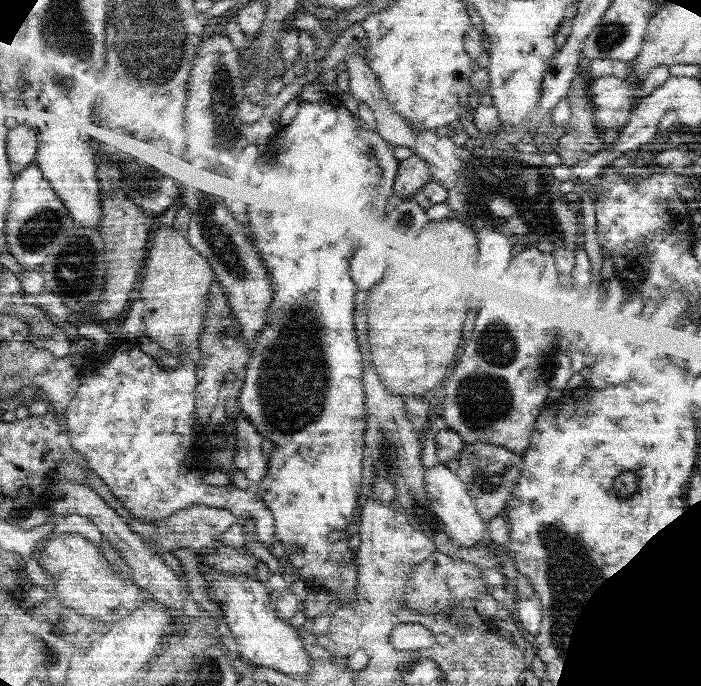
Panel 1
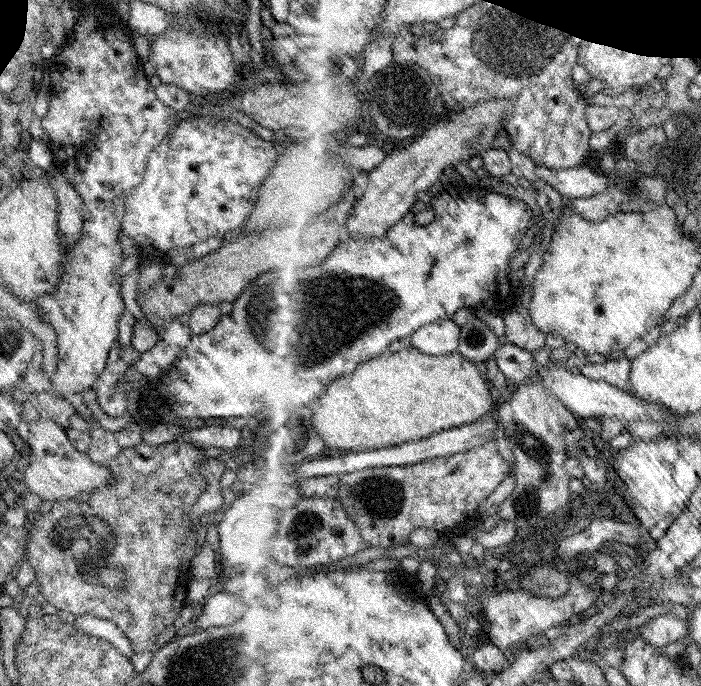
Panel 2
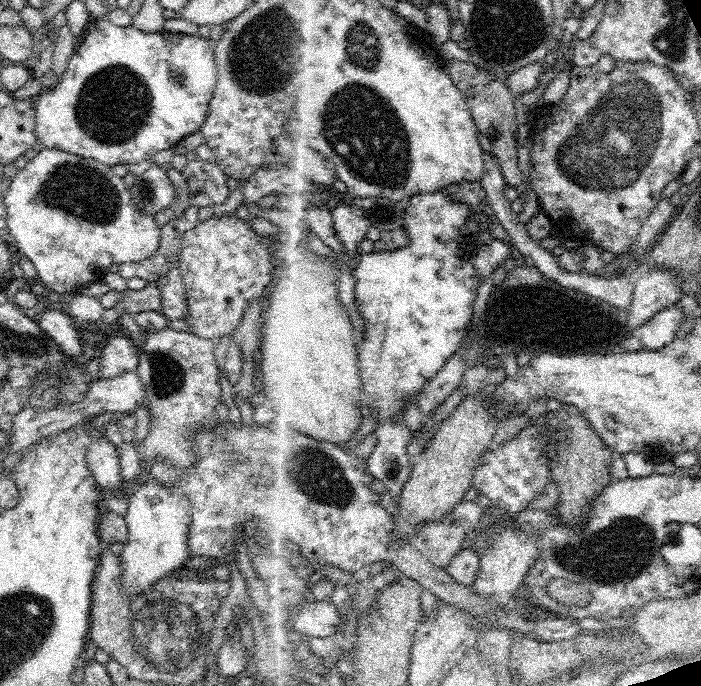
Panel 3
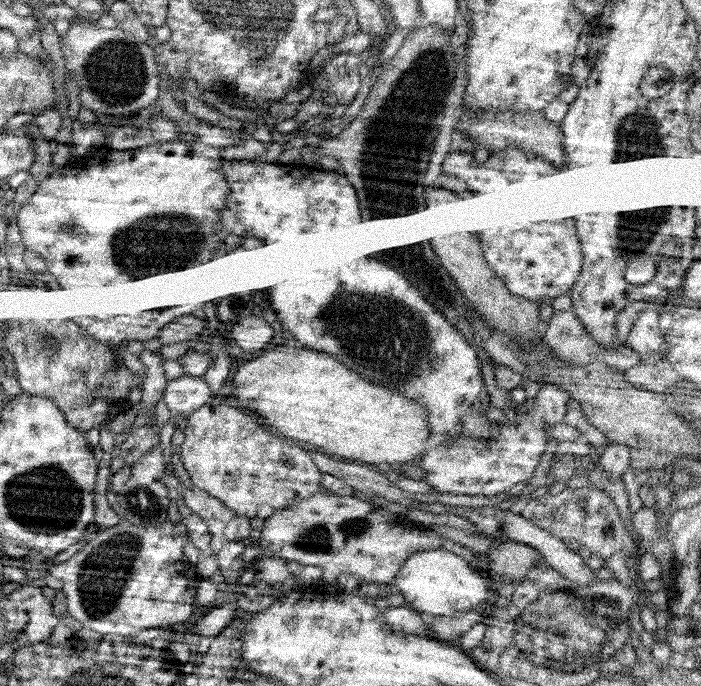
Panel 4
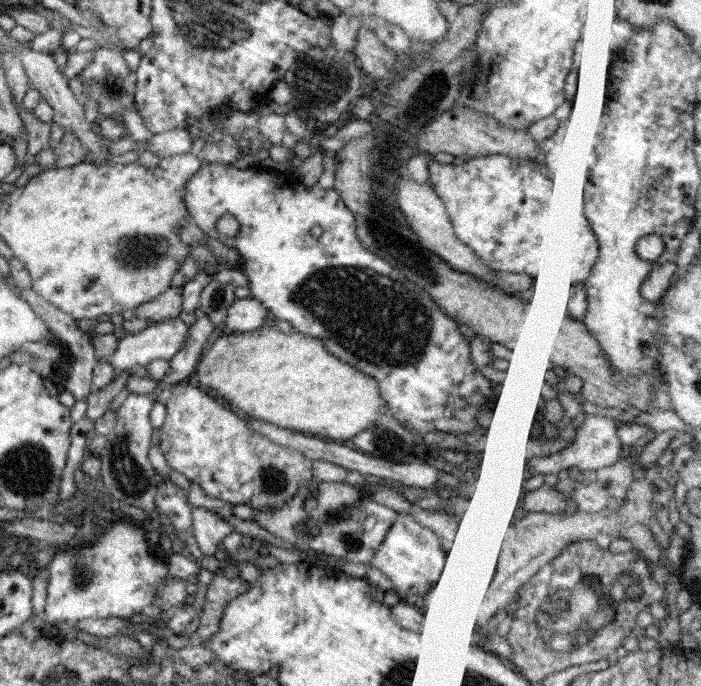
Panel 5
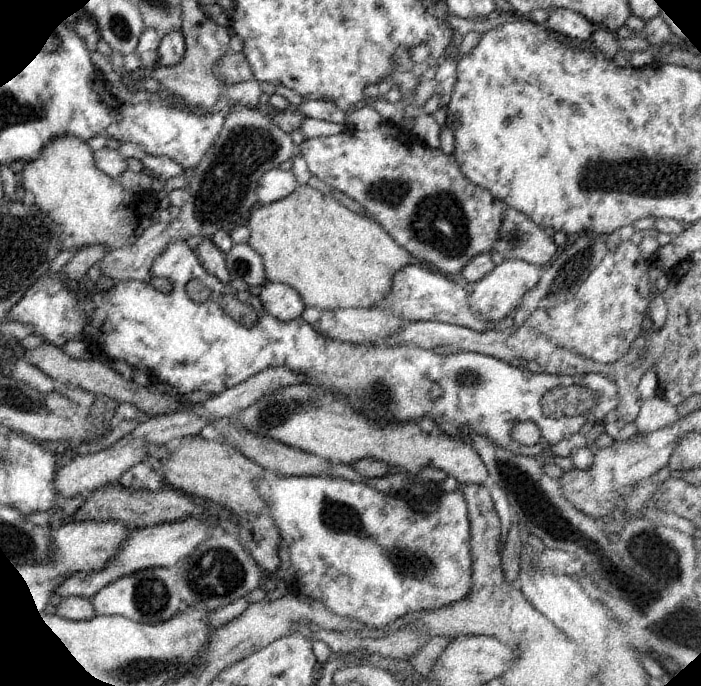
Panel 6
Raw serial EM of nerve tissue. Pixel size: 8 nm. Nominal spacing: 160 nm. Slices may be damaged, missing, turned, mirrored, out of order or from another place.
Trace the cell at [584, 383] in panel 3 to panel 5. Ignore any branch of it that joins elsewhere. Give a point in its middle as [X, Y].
[526, 50]

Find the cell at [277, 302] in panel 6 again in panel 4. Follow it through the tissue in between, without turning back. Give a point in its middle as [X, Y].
[251, 334]

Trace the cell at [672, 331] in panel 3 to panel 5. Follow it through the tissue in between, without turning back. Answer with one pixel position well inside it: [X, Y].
[413, 8]

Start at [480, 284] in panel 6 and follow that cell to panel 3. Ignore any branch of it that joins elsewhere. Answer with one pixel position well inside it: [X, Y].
[157, 521]

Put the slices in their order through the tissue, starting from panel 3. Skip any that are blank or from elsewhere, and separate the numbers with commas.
3, 4, 5, 2, 1, 6

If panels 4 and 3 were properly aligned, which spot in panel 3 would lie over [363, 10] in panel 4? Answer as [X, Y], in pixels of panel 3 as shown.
[646, 245]

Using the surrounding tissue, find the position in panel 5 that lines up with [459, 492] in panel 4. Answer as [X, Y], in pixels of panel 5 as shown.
[435, 464]

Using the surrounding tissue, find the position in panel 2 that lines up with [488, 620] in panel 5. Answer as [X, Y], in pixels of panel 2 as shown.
[202, 591]

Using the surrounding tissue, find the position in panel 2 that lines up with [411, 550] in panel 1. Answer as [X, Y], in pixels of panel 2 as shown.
[204, 489]

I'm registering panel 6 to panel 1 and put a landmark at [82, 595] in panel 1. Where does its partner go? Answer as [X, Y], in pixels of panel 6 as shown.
[523, 657]

